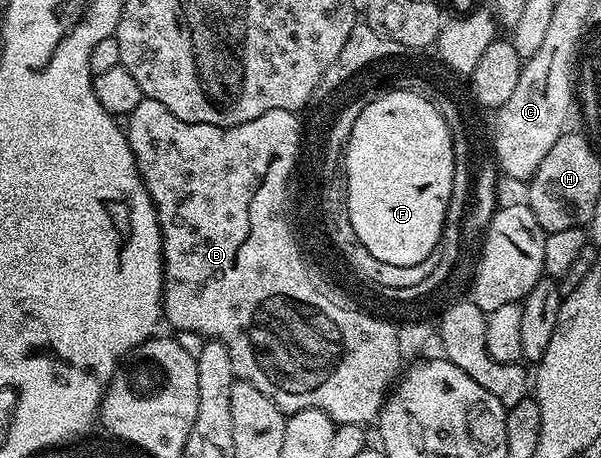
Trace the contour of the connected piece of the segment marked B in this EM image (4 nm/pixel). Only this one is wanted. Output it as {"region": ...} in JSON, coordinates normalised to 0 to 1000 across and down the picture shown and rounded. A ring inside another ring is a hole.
{"region":[[[236,212],[231,229],[211,253],[211,266],[215,266],[211,299],[218,314],[218,332],[225,341],[231,384],[255,439],[268,500],[268,579],[275,583],[275,607],[268,614],[271,694],[295,721],[309,721],[314,729],[336,729],[333,734],[336,740],[368,747],[384,773],[384,803],[393,823],[431,847],[431,856],[438,856],[438,865],[444,865],[444,873],[456,878],[474,906],[479,908],[499,895],[536,895],[544,900],[544,908],[557,926],[607,930],[632,906],[634,891],[641,884],[644,854],[662,832],[671,786],[661,779],[661,745],[656,745],[651,718],[616,701],[614,694],[594,692],[594,686],[569,683],[567,677],[546,666],[529,648],[527,635],[521,633],[514,614],[509,614],[507,590],[502,587],[499,566],[491,555],[494,544],[491,544],[489,524],[483,517],[483,500],[469,478],[469,469],[478,459],[481,397],[489,386],[504,312],[504,266],[494,255],[496,251],[486,240],[453,240],[438,245],[438,253],[424,253],[424,262],[411,262],[411,271],[389,275],[331,271],[298,262],[298,253],[278,245],[278,236],[265,227],[265,218],[251,218],[245,212]]]}

